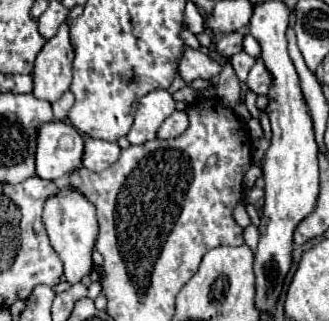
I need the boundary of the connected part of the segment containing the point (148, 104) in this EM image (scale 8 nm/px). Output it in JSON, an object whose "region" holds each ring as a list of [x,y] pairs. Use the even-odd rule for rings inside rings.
{"region":[[[158,89],[156,93],[148,93],[148,97],[142,97],[138,101],[136,119],[128,133],[128,141],[132,145],[142,145],[146,141],[156,139],[160,125],[174,111],[176,111],[176,101],[168,91]]]}

